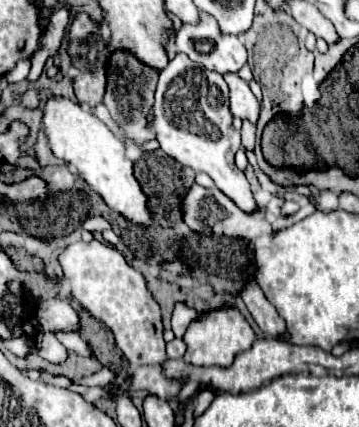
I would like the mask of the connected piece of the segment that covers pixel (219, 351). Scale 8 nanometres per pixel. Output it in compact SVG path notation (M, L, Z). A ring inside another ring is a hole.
M223 305L223 307L211 309L211 311L199 313L197 319L189 325L183 339L187 343L185 363L203 365L203 367L211 367L211 365L229 367L233 363L233 359L237 357L237 353L247 351L255 343L257 335L255 335L253 327L247 323L247 319L241 315L241 311L237 307Z

